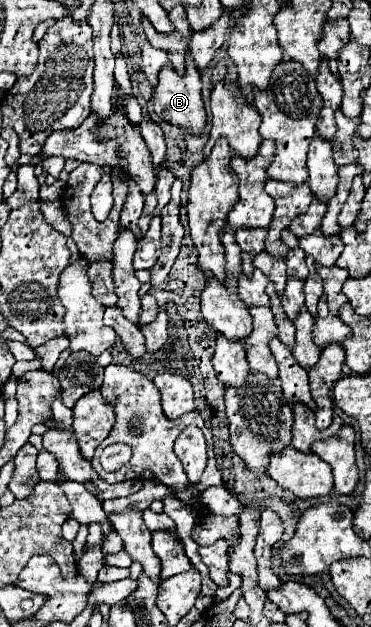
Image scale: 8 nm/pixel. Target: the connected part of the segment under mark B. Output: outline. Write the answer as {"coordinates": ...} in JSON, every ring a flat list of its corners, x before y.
{"coordinates":[[187,57,185,75,177,75,173,67,163,67,159,71,159,85,155,87,155,93,153,93,153,111,163,121,177,125,177,127,189,131,191,135,203,133,205,123,207,123,207,115,205,115,205,107,203,107,203,99,201,99,199,71,197,71,197,65,193,63,191,57]]}

